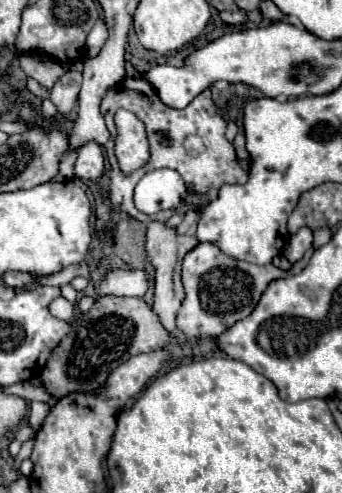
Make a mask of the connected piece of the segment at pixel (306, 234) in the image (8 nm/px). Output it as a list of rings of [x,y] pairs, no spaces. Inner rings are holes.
[[[302,227],[296,235],[290,237],[290,241],[286,243],[282,255],[290,261],[290,263],[296,263],[304,257],[304,253],[312,247],[312,231],[308,227]]]

